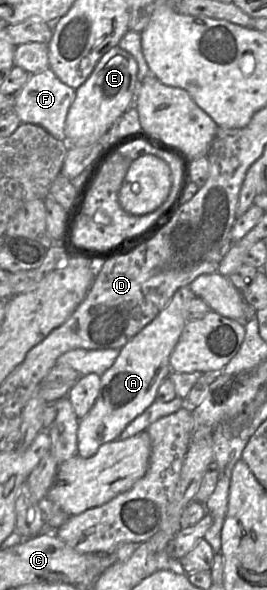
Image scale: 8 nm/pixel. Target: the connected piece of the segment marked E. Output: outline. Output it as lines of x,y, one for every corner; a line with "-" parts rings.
119,46
112,47
97,62
88,79
76,89
66,122
65,136
69,146
86,146
97,142
130,108
139,89
138,64

